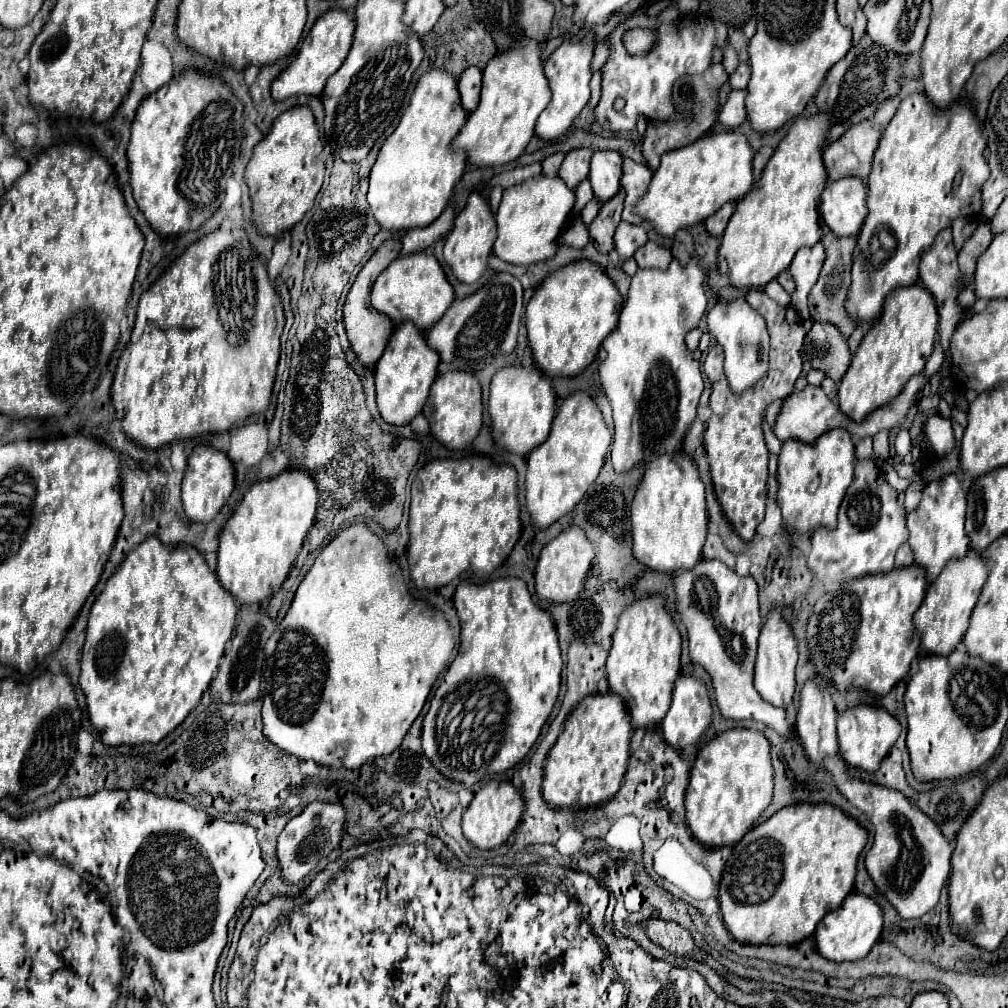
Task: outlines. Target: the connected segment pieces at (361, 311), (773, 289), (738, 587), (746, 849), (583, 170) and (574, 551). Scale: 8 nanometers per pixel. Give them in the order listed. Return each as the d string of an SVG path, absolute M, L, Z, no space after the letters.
M387 240L387 242L383 242L377 248L377 252L369 258L369 262L361 268L361 272L357 274L357 278L355 278L355 282L353 282L353 286L351 286L349 294L347 294L345 306L343 306L345 332L347 332L347 338L349 338L349 344L351 344L353 352L357 354L357 360L363 366L377 364L377 360L381 358L381 354L383 354L383 350L387 346L391 330L393 330L391 320L385 314L379 314L377 310L371 308L371 304L369 304L369 292L371 292L371 286L377 280L377 276L399 256L399 252L401 252L401 242L399 240Z
M775 280L765 286L765 292L771 294L771 298L775 298L775 302L779 302L779 306L787 306L791 302L791 294L787 294Z
M701 560L693 570L675 574L673 584L677 612L689 632L691 660L709 672L721 714L731 720L753 718L765 722L781 736L789 736L793 730L785 720L785 708L775 708L763 700L753 686L757 640L763 628L755 578L739 576L719 560Z
M791 804L763 824L749 830L725 864L719 884L723 922L741 944L795 944L813 936L821 918L835 910L853 890L857 858L867 842L867 832L849 814L831 804Z
M579 148L579 150L571 150L571 152L565 156L563 166L561 166L561 170L559 170L559 178L561 178L571 190L575 190L577 184L589 176L591 154L593 154L591 148Z
M577 526L561 532L555 540L551 540L539 556L537 568L535 568L535 588L537 588L537 596L543 600L551 600L555 604L563 604L563 602L573 602L577 600L579 592L583 590L585 578L591 570L593 564L593 544L587 540L585 532Z

